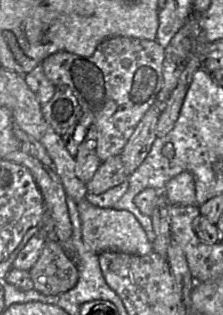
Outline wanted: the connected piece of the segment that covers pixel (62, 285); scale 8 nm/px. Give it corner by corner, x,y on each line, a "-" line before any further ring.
47,238
35,264
29,270
34,289
45,295
57,295
72,289
79,270
55,238

